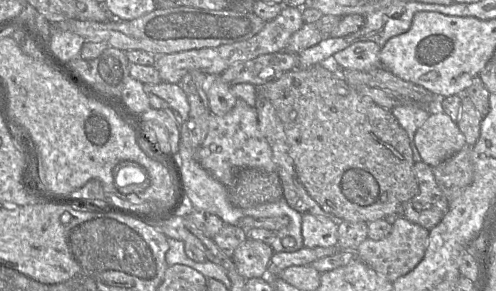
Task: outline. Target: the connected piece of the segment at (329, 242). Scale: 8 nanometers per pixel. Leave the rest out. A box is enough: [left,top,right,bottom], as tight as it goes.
[302,213,338,248]

